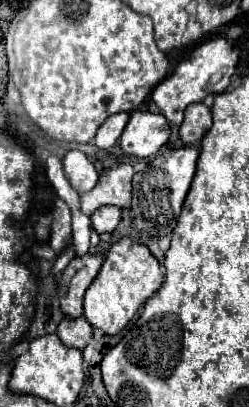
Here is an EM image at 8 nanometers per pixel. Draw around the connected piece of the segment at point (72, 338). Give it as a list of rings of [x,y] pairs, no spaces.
[[[64,317],[62,323],[58,325],[56,335],[60,337],[60,341],[66,347],[74,347],[74,349],[84,351],[92,339],[92,325],[84,317],[78,317],[78,319]]]

